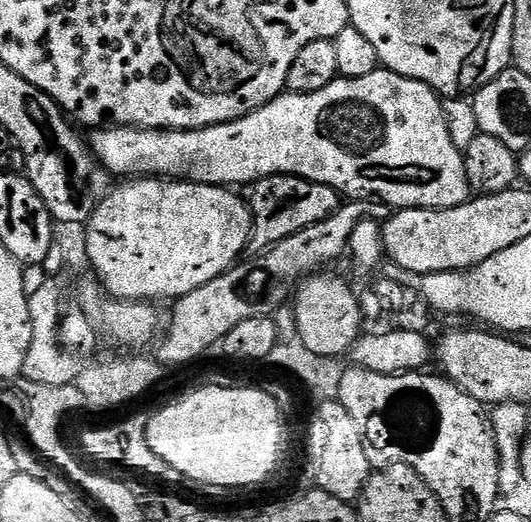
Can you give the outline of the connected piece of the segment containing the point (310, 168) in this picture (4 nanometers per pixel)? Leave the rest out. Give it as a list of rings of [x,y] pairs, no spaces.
[[[379,69],[375,73],[367,73],[367,77],[355,77],[354,79],[335,78],[331,81],[331,85],[327,85],[315,93],[307,93],[306,95],[282,93],[265,107],[260,107],[257,111],[253,111],[242,119],[236,119],[230,123],[204,127],[198,131],[152,131],[150,127],[109,125],[104,129],[94,130],[90,134],[93,136],[88,136],[87,142],[92,147],[93,153],[97,156],[101,166],[114,176],[184,177],[186,180],[195,183],[211,183],[214,187],[223,187],[226,185],[237,185],[233,183],[252,185],[258,179],[266,179],[272,175],[298,175],[312,183],[327,185],[331,189],[335,189],[337,194],[342,197],[349,194],[349,197],[357,201],[378,201],[377,199],[382,199],[383,202],[390,203],[393,209],[433,208],[435,210],[447,210],[448,207],[463,205],[467,202],[471,198],[471,188],[465,172],[465,156],[459,149],[455,149],[455,144],[451,142],[451,133],[447,133],[447,121],[443,117],[441,104],[442,100],[437,92],[427,84],[408,79],[388,69]]]

